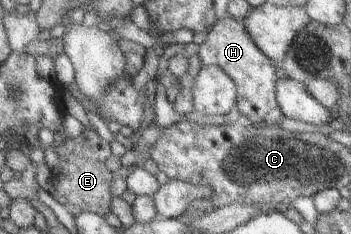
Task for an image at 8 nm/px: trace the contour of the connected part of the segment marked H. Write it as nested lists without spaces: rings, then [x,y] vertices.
[[[231,16],[219,18],[212,25],[205,41],[198,46],[196,54],[201,61],[199,65],[219,68],[235,84],[234,106],[237,107],[240,115],[249,119],[253,123],[251,126],[275,126],[275,123],[283,116],[274,96],[277,81],[276,64],[261,53],[246,29]]]

